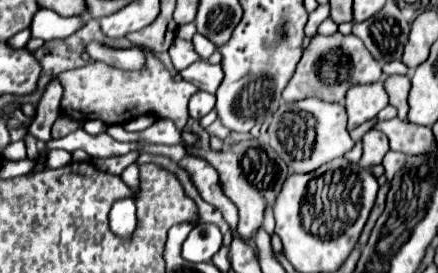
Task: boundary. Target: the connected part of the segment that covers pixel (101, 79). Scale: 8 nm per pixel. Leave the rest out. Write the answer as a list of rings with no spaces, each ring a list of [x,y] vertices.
[[[147,52],[147,64],[143,70],[125,72],[101,62],[91,62],[79,70],[69,70],[59,76],[63,86],[63,100],[61,110],[67,112],[71,118],[82,122],[93,119],[102,120],[107,126],[127,124],[139,116],[155,116],[173,120],[177,130],[183,130],[189,114],[187,102],[199,88],[190,82],[175,82],[170,72],[163,68],[163,64]]]

